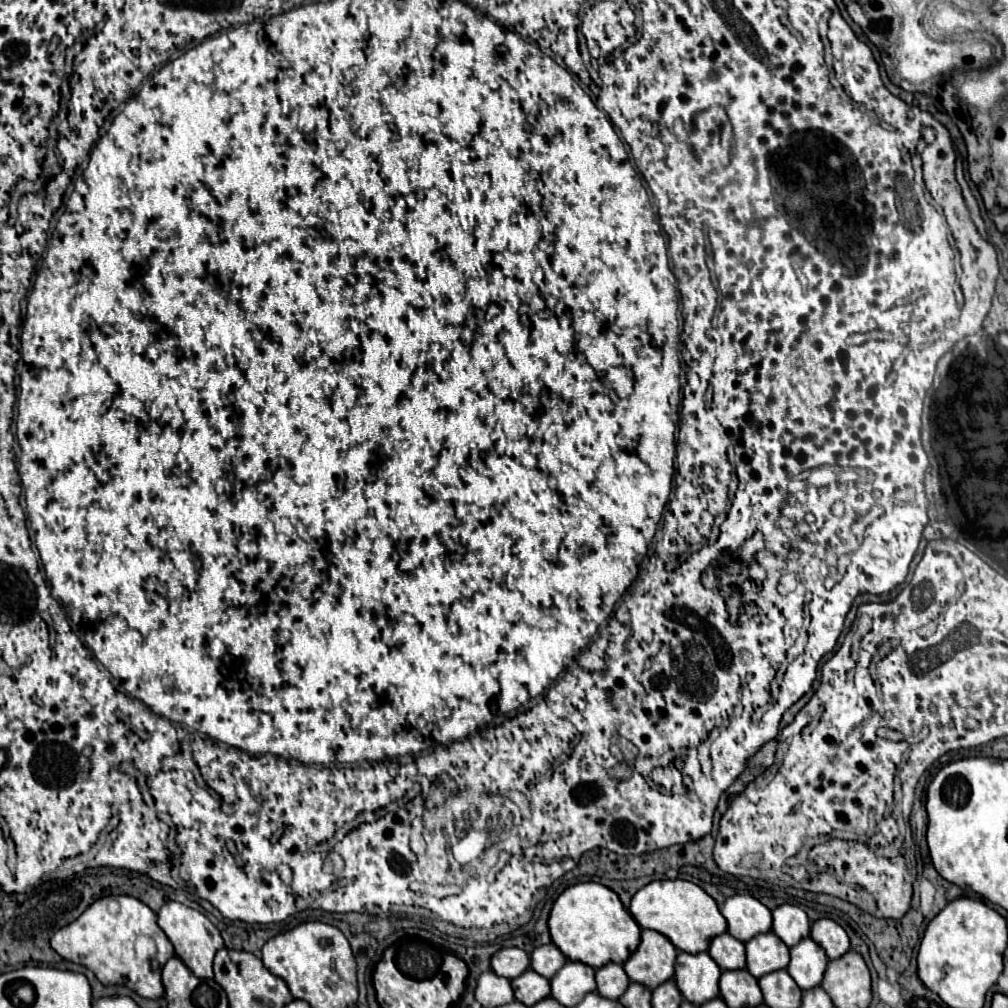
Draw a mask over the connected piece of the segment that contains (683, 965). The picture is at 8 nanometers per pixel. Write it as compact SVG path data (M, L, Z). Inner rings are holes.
M679 952L675 964L675 982L687 1002L701 1006L719 996L721 968L707 952Z

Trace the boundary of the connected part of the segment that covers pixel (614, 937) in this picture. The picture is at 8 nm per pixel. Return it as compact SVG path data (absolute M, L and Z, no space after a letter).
M579 882L569 886L553 904L549 930L553 944L569 960L579 960L593 968L601 968L607 962L623 964L641 940L641 928L623 908L619 896L611 888L597 882Z

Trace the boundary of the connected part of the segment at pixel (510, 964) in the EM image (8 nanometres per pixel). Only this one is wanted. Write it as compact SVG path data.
M501 948L493 958L491 958L491 970L499 976L505 976L509 980L517 978L531 966L531 958L525 950L521 948Z

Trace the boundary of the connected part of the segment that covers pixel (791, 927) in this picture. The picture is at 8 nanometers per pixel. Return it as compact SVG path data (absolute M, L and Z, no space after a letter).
M783 904L773 910L773 932L791 948L799 940L809 936L811 922L807 914L791 904Z

